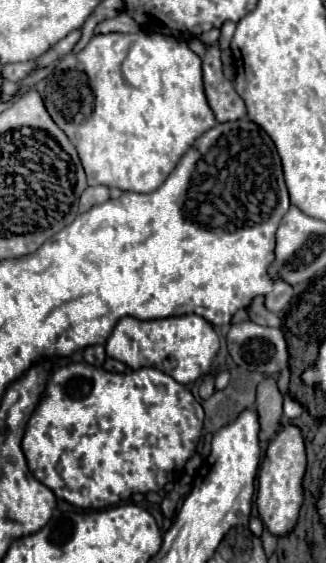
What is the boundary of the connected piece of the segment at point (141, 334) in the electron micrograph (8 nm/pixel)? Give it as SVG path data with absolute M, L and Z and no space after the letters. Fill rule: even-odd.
M181 315L181 317L167 317L167 319L153 319L153 321L139 321L133 317L123 317L111 337L105 343L107 355L125 363L131 369L141 367L155 367L167 371L163 365L167 359L175 361L175 367L167 373L177 379L177 383L193 383L203 377L211 367L219 353L219 337L209 321L199 315Z

